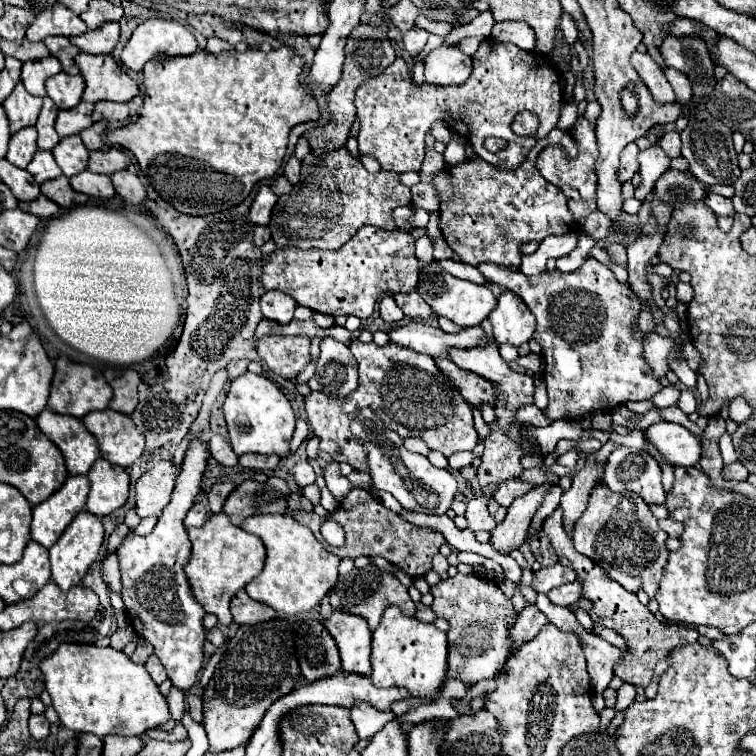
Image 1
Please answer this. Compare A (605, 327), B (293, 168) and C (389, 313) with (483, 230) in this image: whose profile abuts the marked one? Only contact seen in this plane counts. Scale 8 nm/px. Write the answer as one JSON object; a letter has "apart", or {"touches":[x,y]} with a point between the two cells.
{"A":{"touches":[499,265]},"B":"apart","C":"apart"}

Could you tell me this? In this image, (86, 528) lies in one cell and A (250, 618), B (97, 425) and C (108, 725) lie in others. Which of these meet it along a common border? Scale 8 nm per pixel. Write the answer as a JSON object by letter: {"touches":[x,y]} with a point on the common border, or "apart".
{"A":"apart","B":"apart","C":"apart"}

